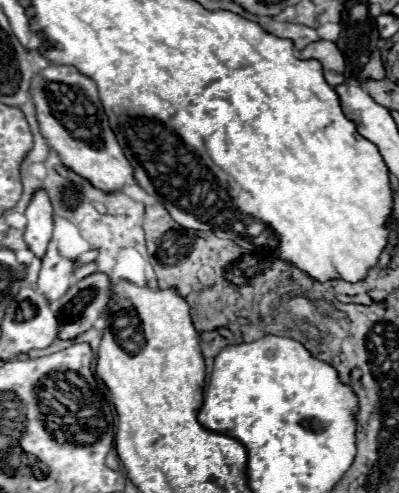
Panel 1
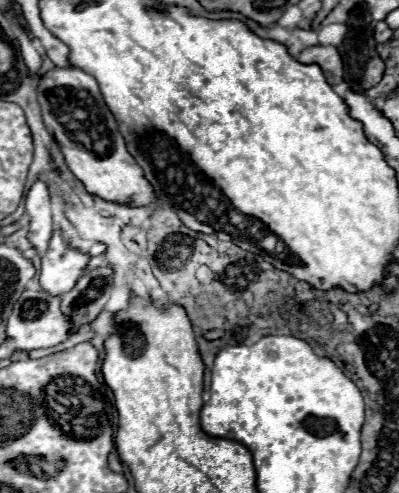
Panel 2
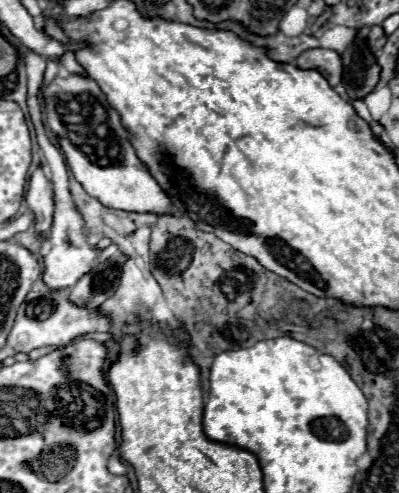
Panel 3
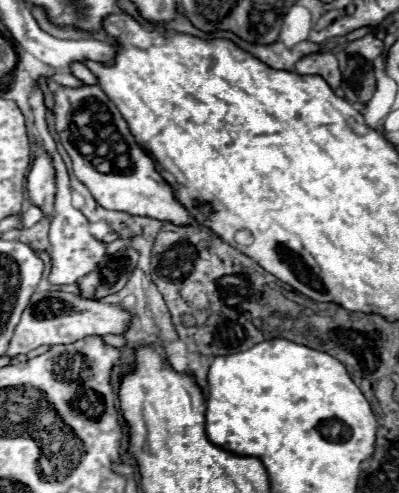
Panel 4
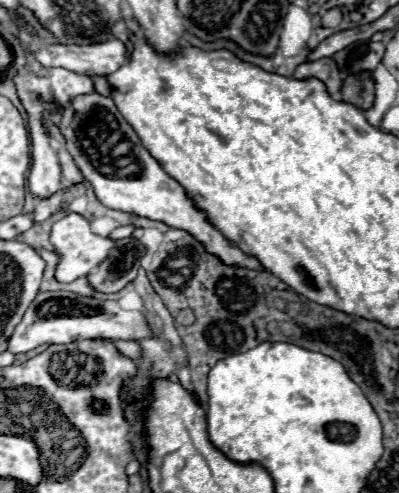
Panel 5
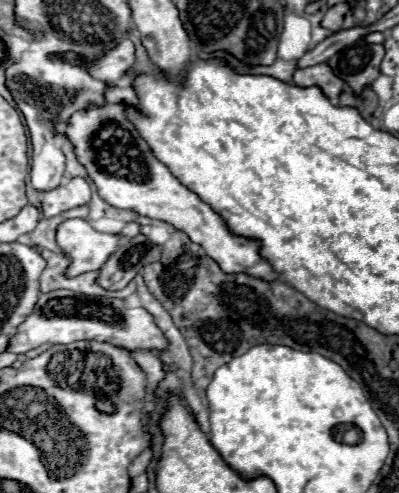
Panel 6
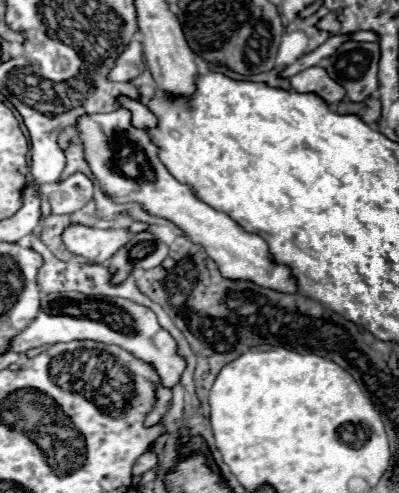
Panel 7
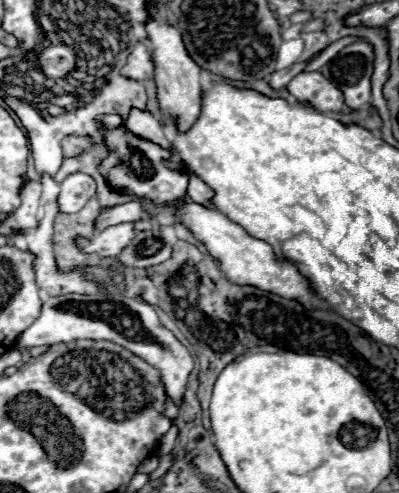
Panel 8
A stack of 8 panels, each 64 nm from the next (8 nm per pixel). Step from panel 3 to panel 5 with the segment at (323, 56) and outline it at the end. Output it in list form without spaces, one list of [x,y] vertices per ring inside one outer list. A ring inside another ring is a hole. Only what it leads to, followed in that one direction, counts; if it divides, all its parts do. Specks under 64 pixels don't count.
[[[320,58],[320,60],[314,60],[314,62],[302,62],[296,72],[294,72],[294,78],[318,78],[322,80],[326,86],[328,86],[328,92],[338,98],[338,92],[340,92],[340,86],[342,86],[342,80],[340,80],[340,74],[338,74],[338,66],[332,58]]]

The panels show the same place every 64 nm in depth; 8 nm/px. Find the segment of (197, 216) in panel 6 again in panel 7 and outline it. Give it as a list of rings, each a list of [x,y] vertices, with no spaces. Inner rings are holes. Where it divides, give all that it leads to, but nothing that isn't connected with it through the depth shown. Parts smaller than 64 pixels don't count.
[[[118,108],[114,112],[84,114],[74,124],[84,148],[84,158],[100,182],[102,192],[116,204],[136,202],[152,216],[174,222],[194,244],[200,244],[206,254],[218,264],[222,276],[230,280],[252,280],[262,288],[274,288],[280,292],[298,292],[296,280],[282,264],[276,264],[268,256],[268,244],[256,234],[244,232],[228,214],[216,212],[212,206],[196,198],[196,194],[180,184],[158,160],[156,146],[148,140],[148,134],[130,122],[130,112]]]

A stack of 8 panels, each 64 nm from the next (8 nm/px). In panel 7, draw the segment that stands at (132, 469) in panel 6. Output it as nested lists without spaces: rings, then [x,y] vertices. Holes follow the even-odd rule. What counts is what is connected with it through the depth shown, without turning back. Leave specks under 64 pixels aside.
[[[146,450],[136,462],[134,462],[134,466],[132,466],[132,474],[134,476],[142,476],[144,472],[148,472],[148,470],[152,470],[154,466],[156,466],[156,454],[152,452],[152,450]]]

